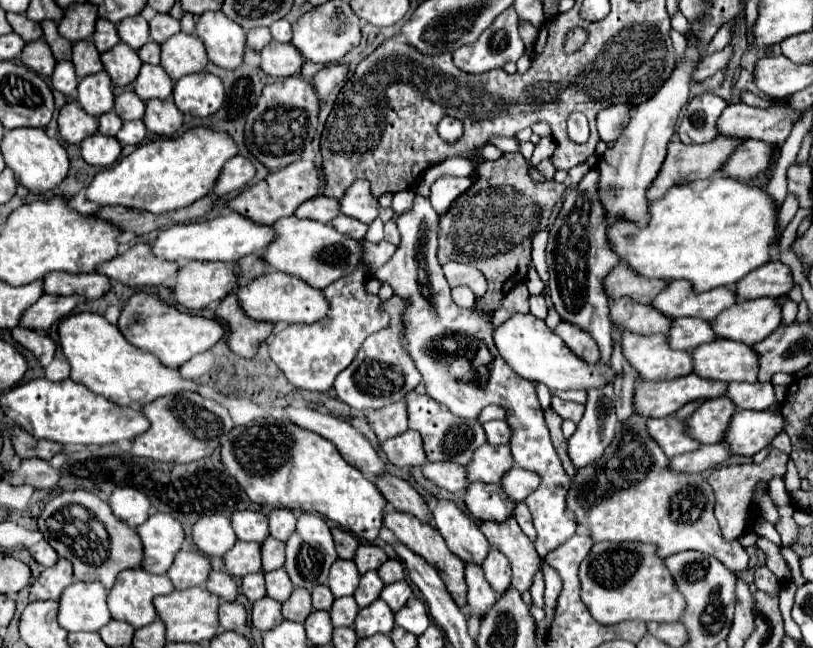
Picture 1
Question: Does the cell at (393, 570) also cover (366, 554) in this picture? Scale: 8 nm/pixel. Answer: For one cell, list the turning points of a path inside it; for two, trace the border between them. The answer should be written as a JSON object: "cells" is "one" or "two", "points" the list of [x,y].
{"cells":"two","points":[[378,571],[380,569],[380,566],[382,566],[384,562],[387,562],[391,557]]}

